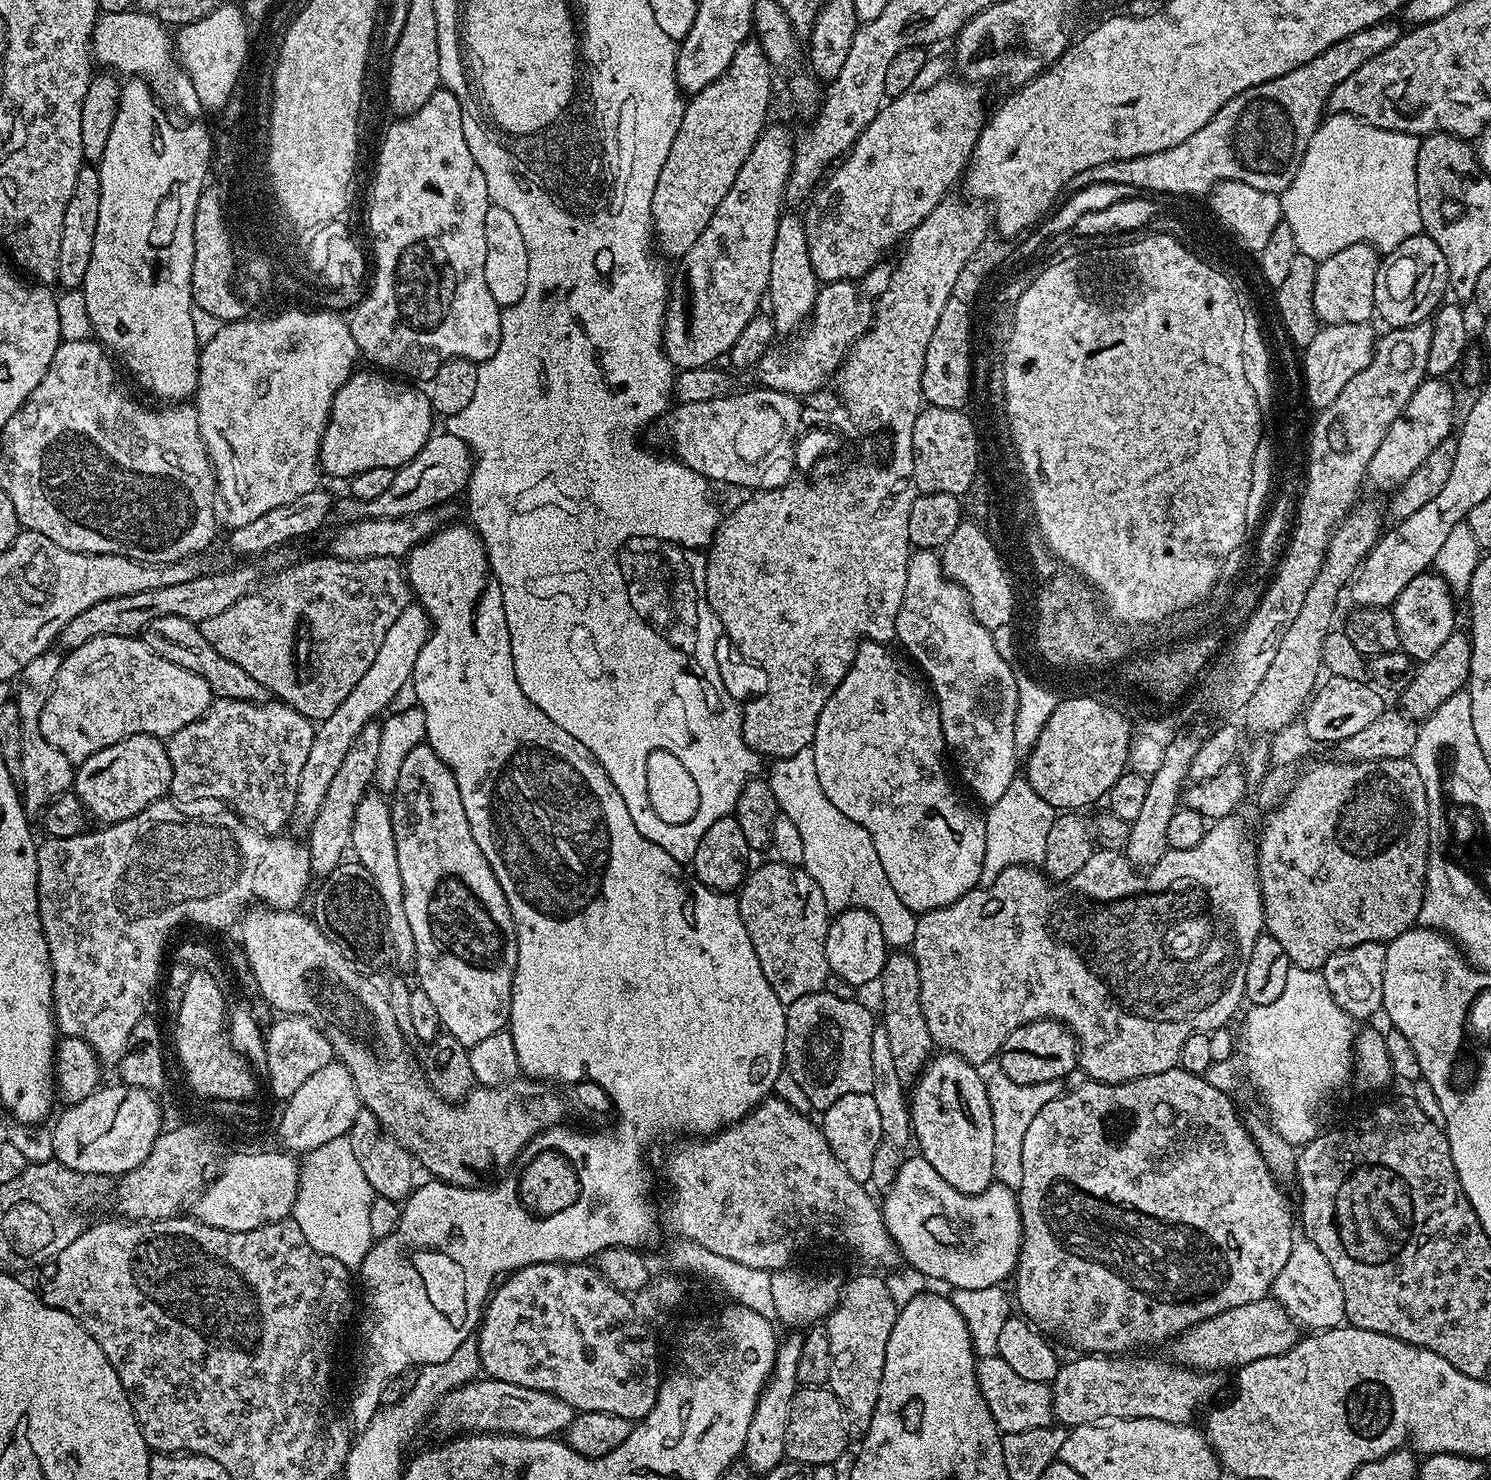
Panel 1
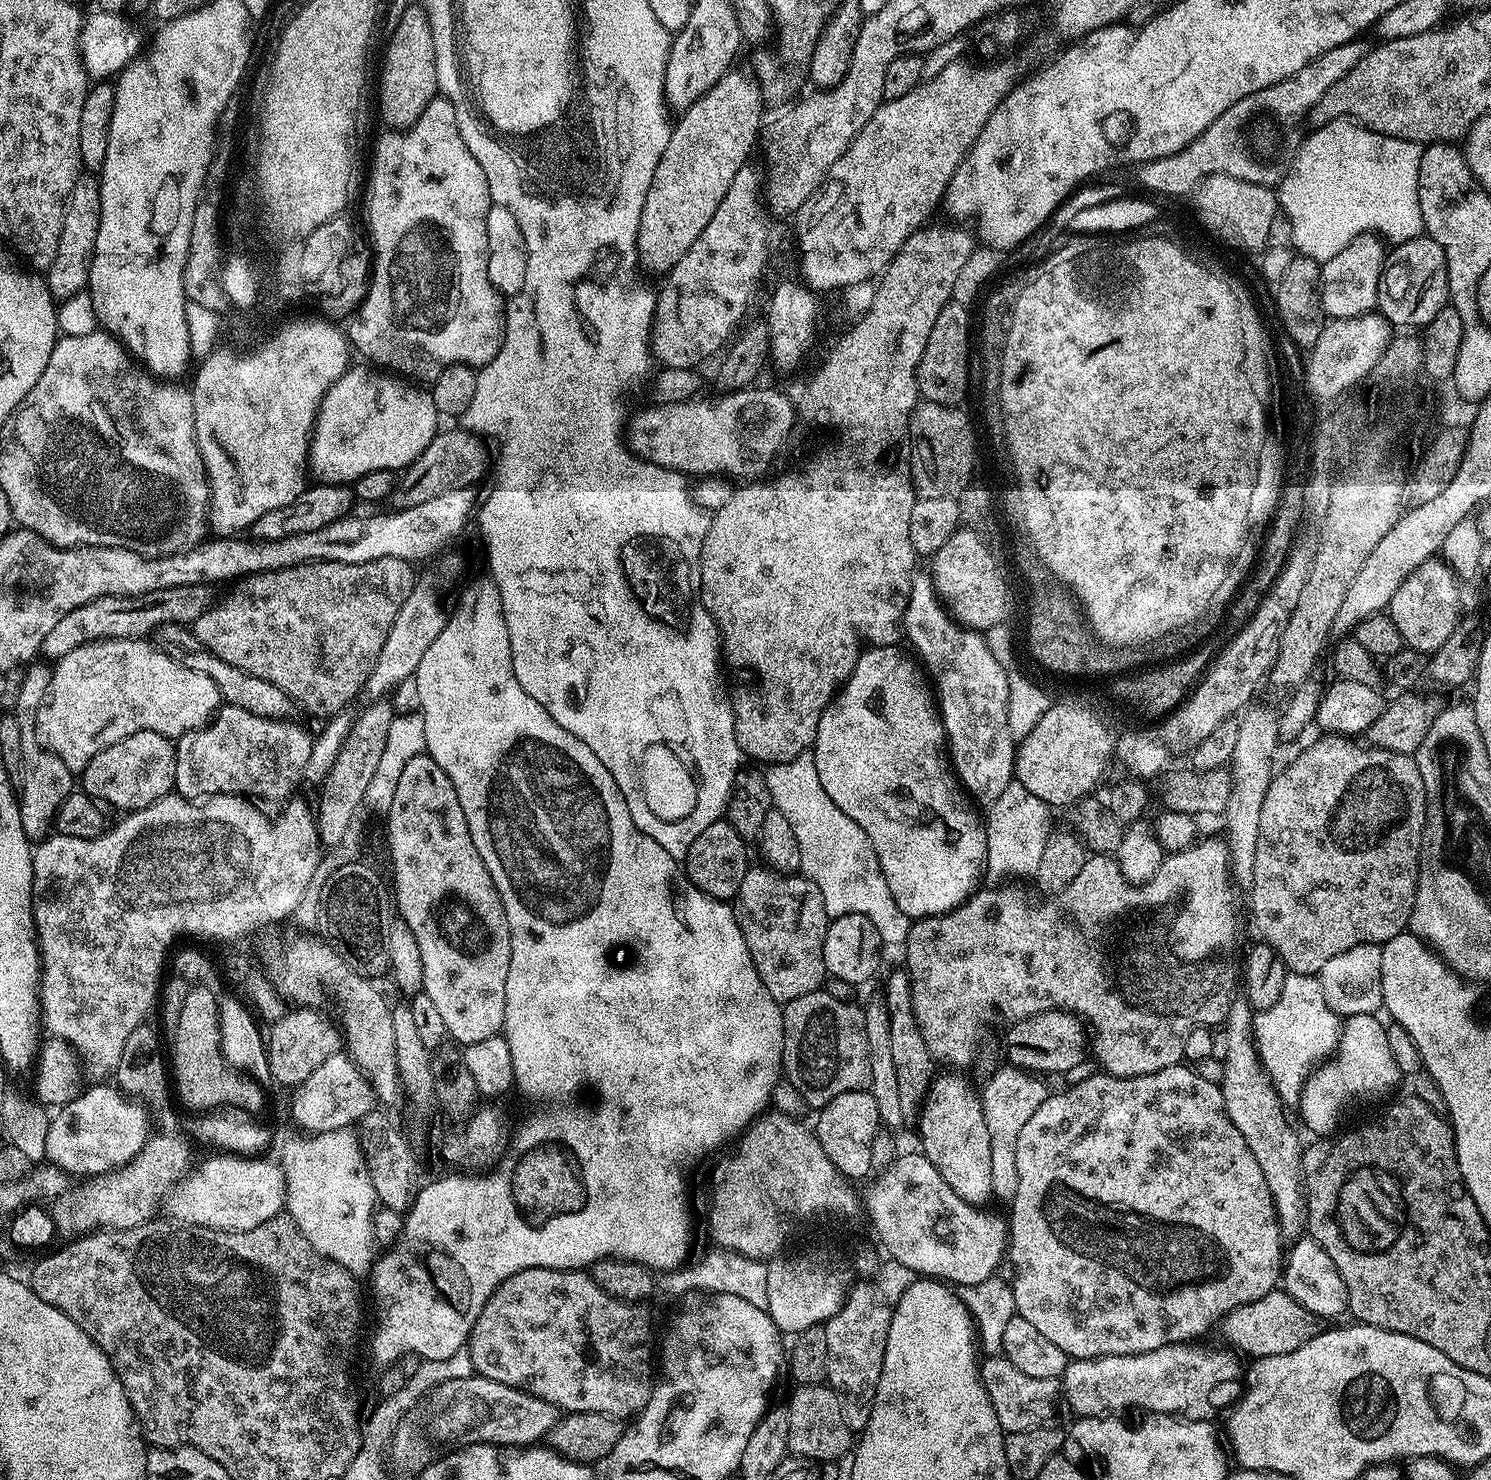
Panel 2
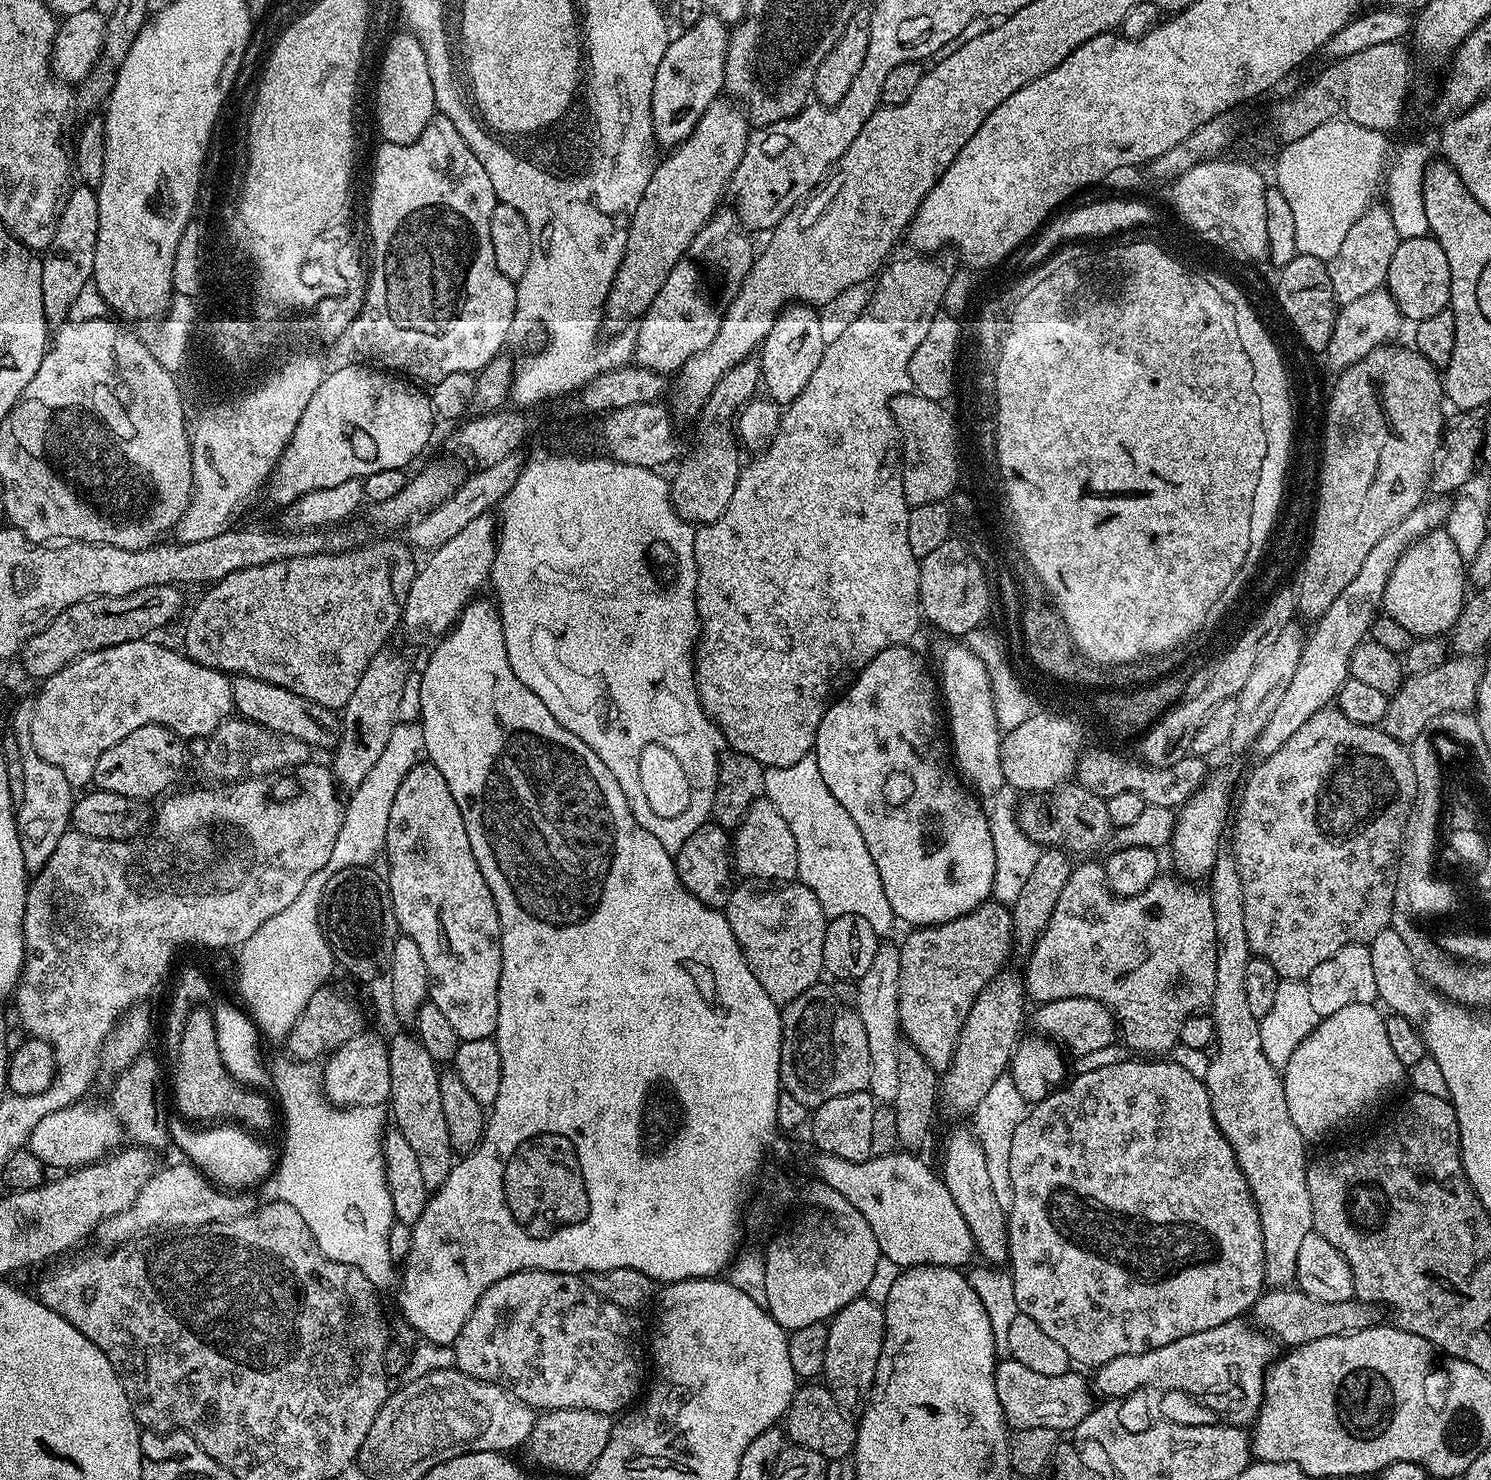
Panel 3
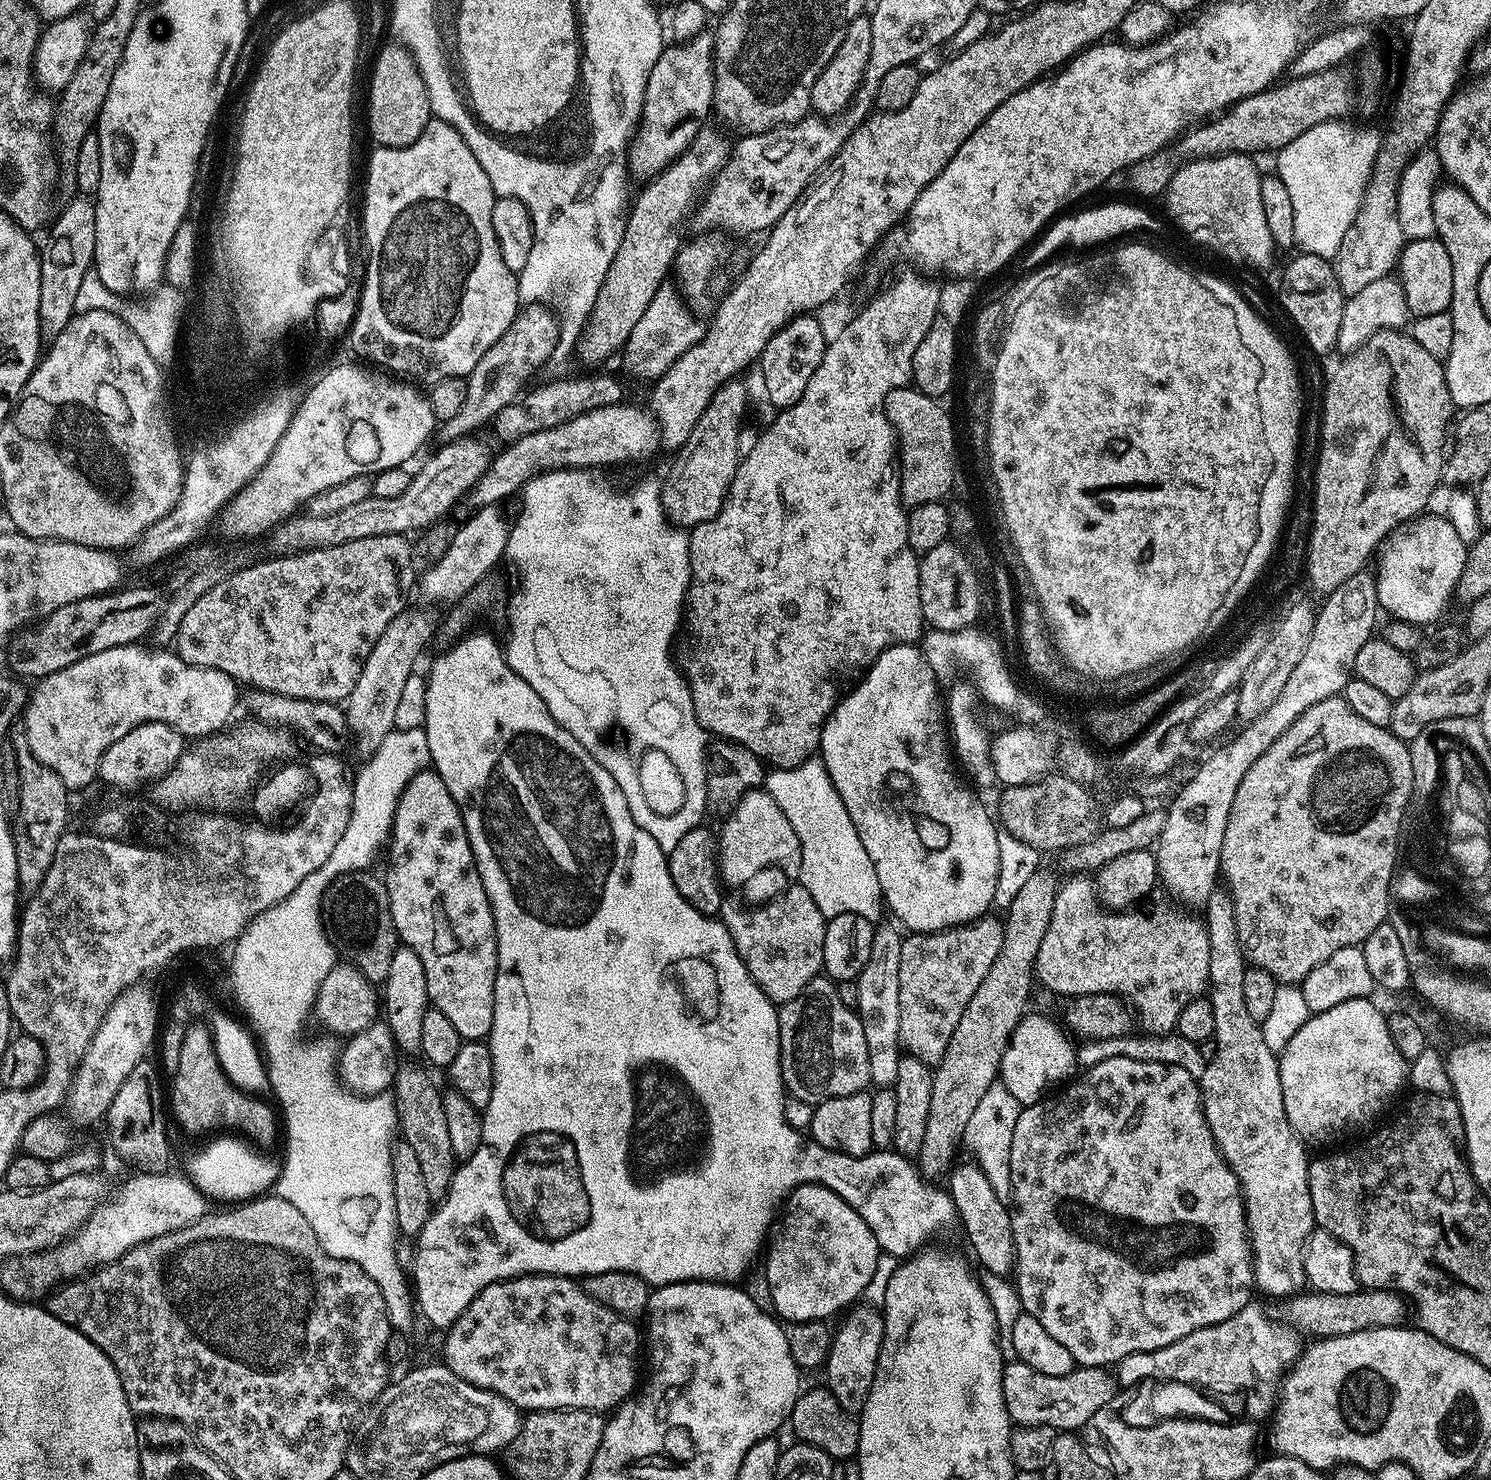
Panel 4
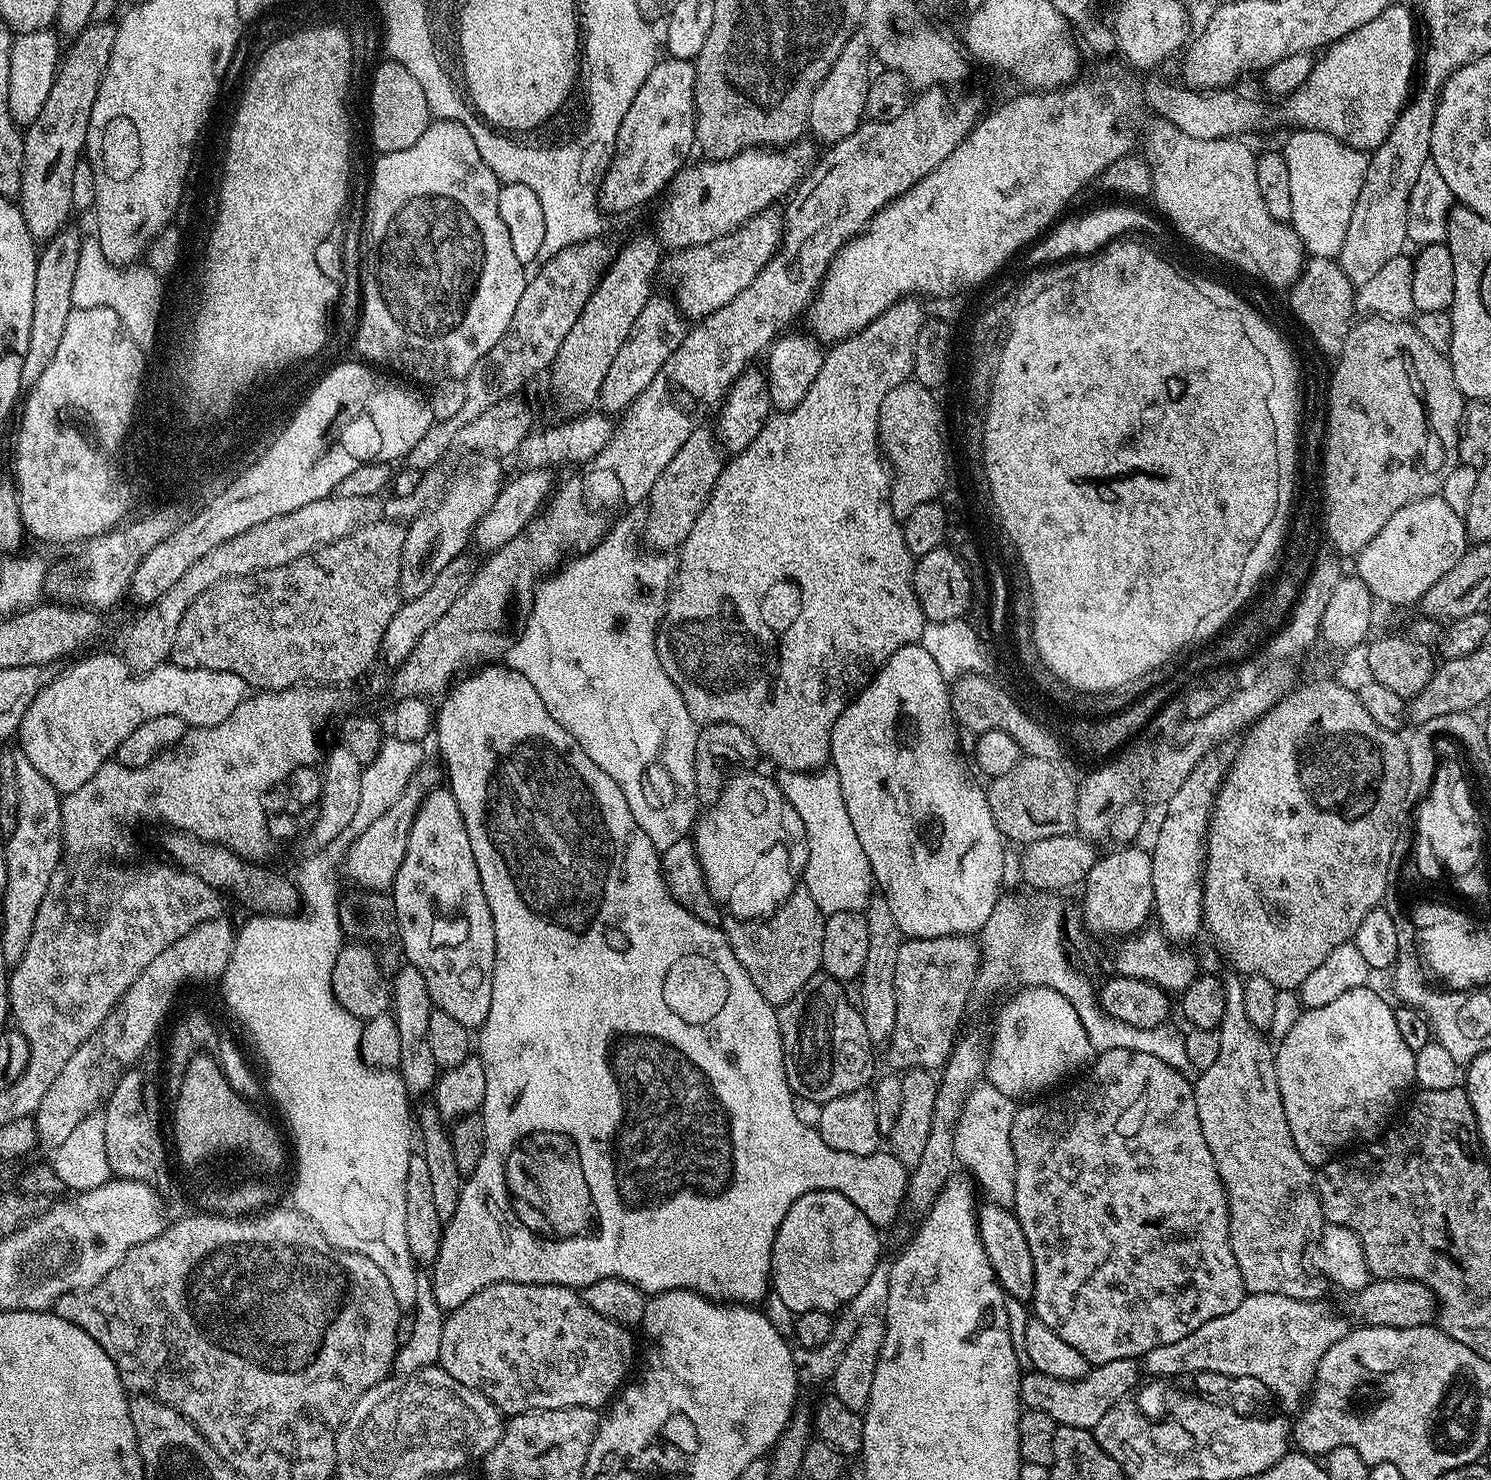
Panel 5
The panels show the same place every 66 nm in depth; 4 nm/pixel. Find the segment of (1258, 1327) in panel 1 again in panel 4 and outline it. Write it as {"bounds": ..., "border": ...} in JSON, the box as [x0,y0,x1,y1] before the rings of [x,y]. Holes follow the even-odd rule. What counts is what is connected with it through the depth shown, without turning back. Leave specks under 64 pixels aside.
{"bounds":[1287,1288,1410,1338],"border":[[[1381,1288],[1357,1290],[1350,1294],[1330,1294],[1312,1290],[1307,1294],[1291,1297],[1287,1304],[1287,1319],[1303,1333],[1310,1332],[1316,1338],[1358,1334],[1371,1328],[1398,1328],[1407,1321],[1404,1319],[1410,1316],[1410,1304],[1403,1295]]]}

